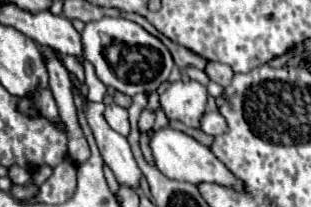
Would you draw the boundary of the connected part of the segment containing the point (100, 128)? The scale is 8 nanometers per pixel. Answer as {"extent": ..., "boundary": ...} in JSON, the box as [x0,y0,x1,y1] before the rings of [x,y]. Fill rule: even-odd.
{"extent":[83,103,143,189],"boundary":[[[85,103],[83,109],[87,115],[89,127],[97,139],[101,157],[103,157],[105,165],[113,171],[117,183],[123,187],[129,187],[129,189],[137,189],[141,185],[143,173],[135,163],[135,157],[131,153],[127,139],[123,135],[115,133],[103,119],[105,105],[103,103]]]}

